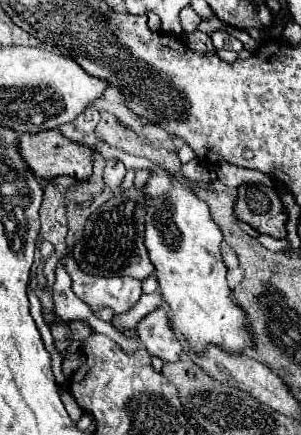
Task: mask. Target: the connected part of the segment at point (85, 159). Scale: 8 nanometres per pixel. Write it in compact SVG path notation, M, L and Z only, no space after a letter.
M58 130L20 136L20 152L22 152L24 160L28 162L28 166L32 168L32 172L36 174L38 180L42 180L42 178L52 180L52 178L62 176L62 174L72 176L76 180L86 180L90 176L90 170L92 170L94 148L88 144L72 142L66 136L62 136Z

